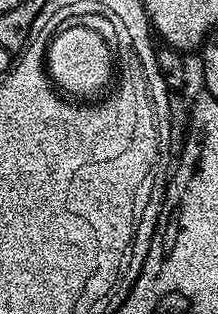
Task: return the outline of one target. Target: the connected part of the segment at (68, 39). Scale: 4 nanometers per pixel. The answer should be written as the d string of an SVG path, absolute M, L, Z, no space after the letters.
M84 24L68 27L61 27L56 32L46 53L46 67L53 84L61 93L72 98L96 98L107 93L114 80L111 46L104 41L102 33Z

